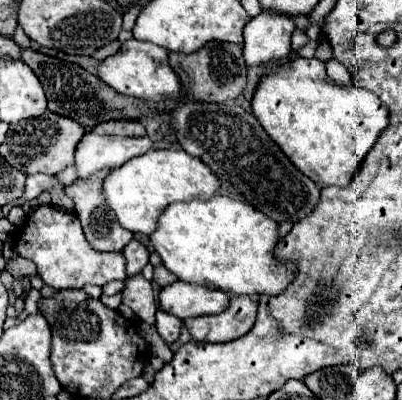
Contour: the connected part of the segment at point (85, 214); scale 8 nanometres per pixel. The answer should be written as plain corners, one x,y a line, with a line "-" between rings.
99,172
97,176
93,176
93,180
75,180
71,186
65,186
65,194
75,204
75,214
83,224
83,232
91,248
97,252
123,252
123,248
133,240
133,232
121,228
113,212
109,212
109,208
105,208
105,202
101,200
101,180
105,178
105,174
107,172

